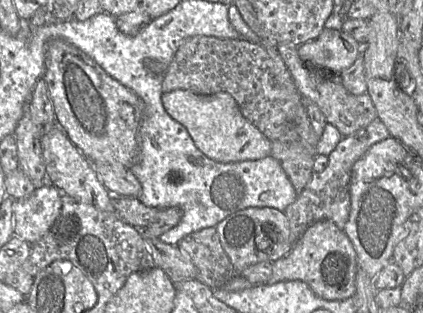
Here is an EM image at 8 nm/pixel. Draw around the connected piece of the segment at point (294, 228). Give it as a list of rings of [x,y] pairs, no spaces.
[[[376,118],[365,128],[341,139],[336,148],[328,155],[327,167],[320,173],[314,172],[296,200],[284,210],[289,221],[292,242],[296,243],[308,227],[321,220],[330,220],[338,228],[344,230],[351,208],[350,180],[352,167],[373,144],[389,136],[384,123]]]

